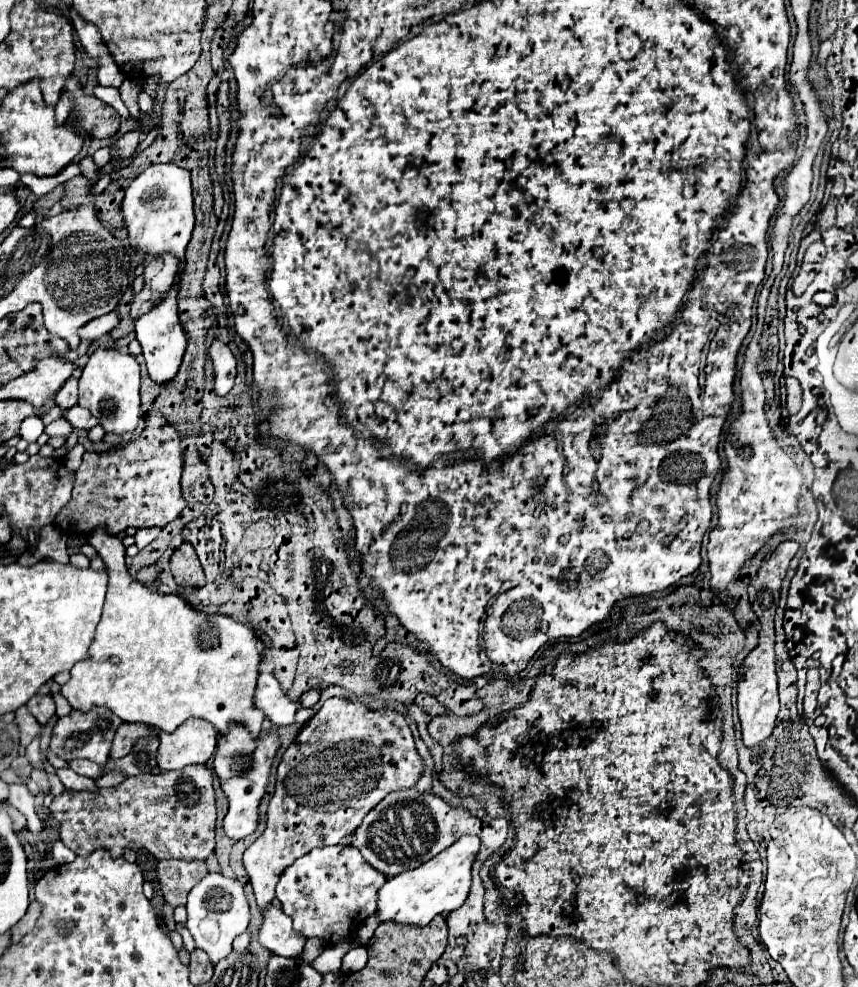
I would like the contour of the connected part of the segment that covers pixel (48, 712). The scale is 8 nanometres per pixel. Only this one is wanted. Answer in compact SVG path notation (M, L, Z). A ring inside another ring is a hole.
M35 695L29 703L27 709L33 713L33 717L45 725L53 715L55 715L55 701L51 695Z

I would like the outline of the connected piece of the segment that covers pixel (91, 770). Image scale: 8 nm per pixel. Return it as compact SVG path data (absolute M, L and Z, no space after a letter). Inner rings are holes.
M89 759L71 761L71 763L69 763L69 767L71 767L75 773L85 775L85 777L97 777L97 775L103 771L99 765L95 765L95 763L93 763L93 761L89 761Z

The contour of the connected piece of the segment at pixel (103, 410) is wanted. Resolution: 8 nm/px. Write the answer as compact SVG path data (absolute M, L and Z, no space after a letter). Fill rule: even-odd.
M99 347L83 367L79 379L79 405L87 407L107 433L127 435L135 431L139 423L139 379L141 371L133 355Z

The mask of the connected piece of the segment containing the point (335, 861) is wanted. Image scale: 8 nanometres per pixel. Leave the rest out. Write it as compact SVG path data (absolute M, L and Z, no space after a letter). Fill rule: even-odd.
M351 845L317 847L299 857L277 885L277 899L285 915L293 919L293 929L307 939L319 937L331 945L353 935L363 921L377 911L377 891L387 877L373 869L359 849Z

